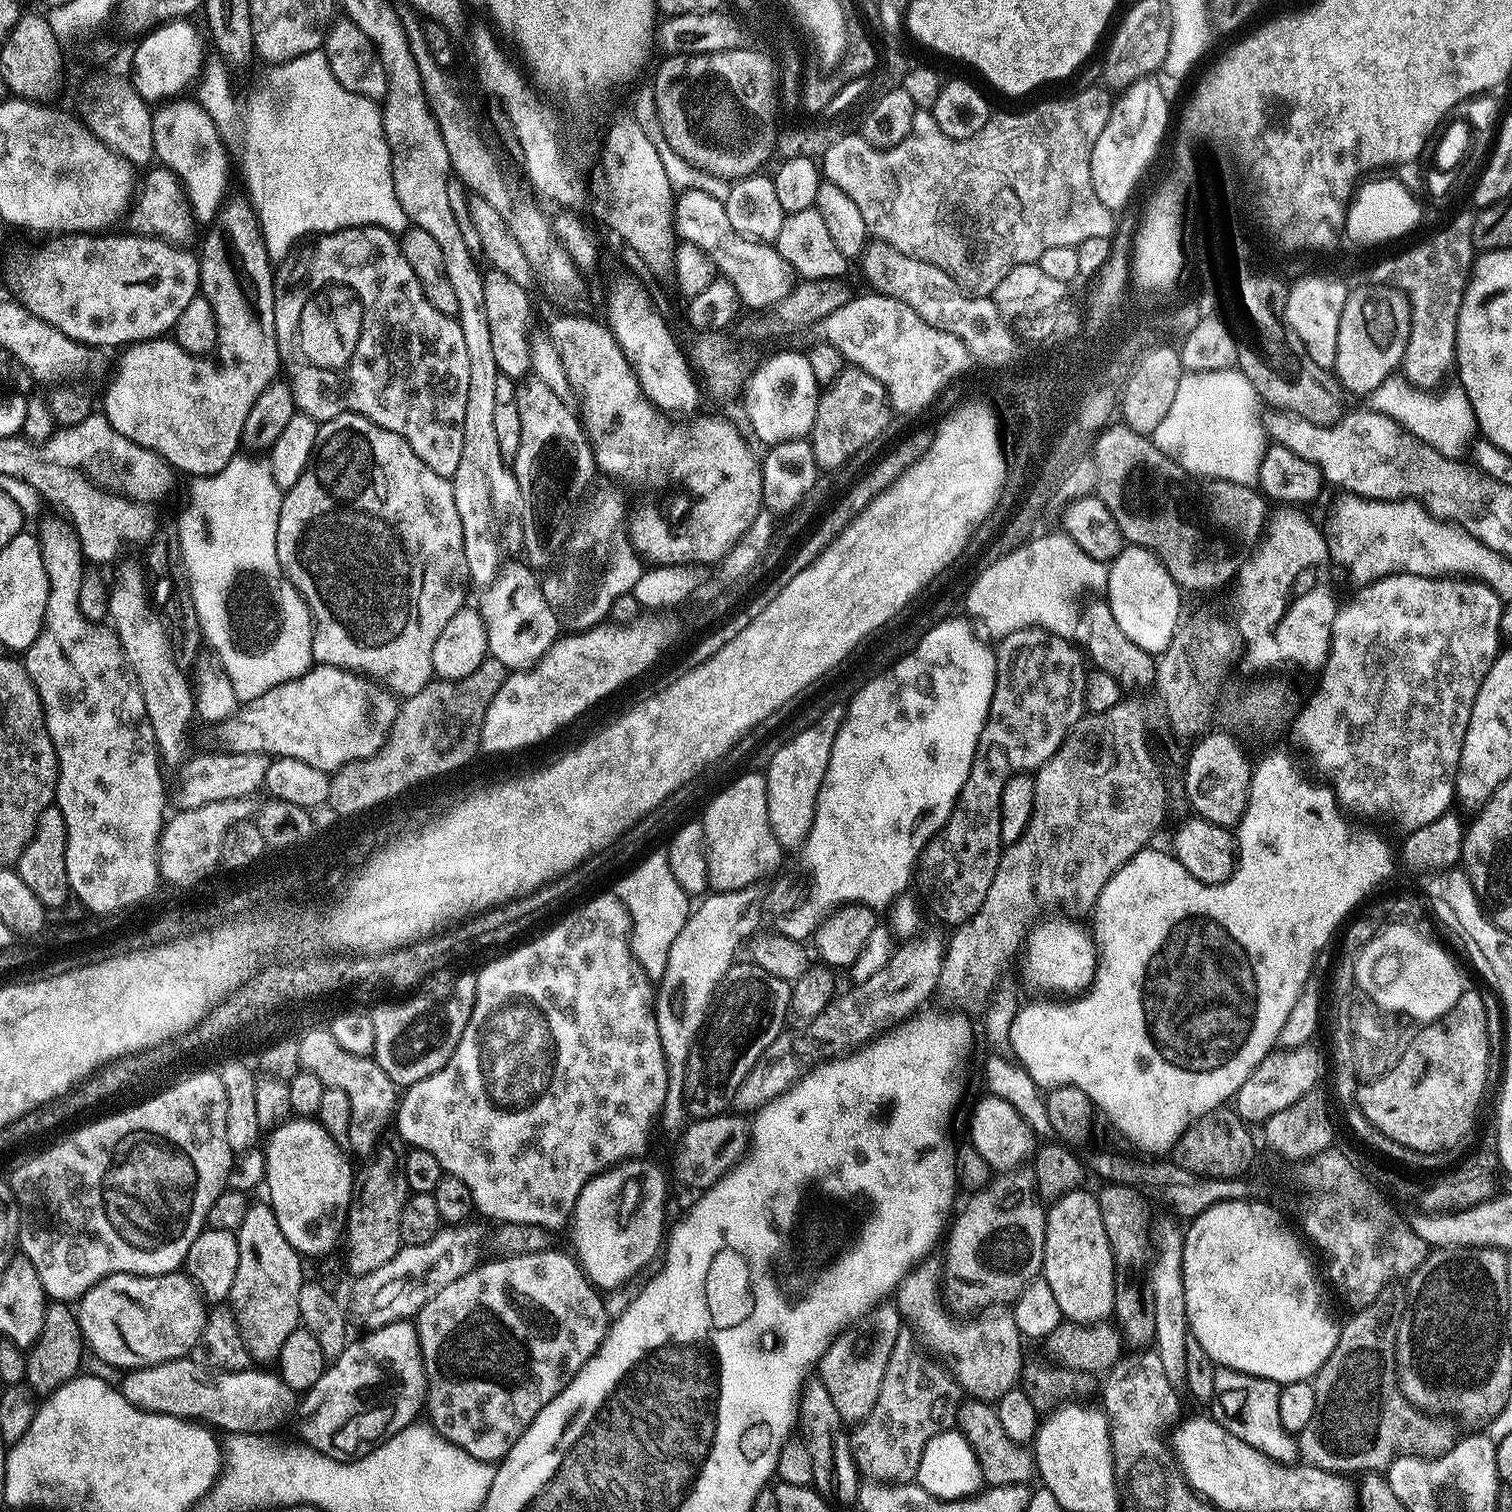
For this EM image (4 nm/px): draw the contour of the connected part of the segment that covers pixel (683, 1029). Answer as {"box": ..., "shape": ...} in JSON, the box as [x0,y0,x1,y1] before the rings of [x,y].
{"box":[654,886,761,1128],"shape":[[[756,886],[705,895],[697,903],[701,904],[689,911],[686,926],[682,926],[682,934],[678,934],[678,938],[674,938],[674,946],[670,946],[666,970],[654,992],[658,1038],[662,1038],[662,1050],[668,1059],[668,1089],[662,1113],[662,1124],[668,1128],[685,1123],[684,1071],[688,1069],[692,1043],[708,1018],[712,997],[716,995],[722,978],[726,978],[737,959],[736,951],[740,943],[756,928],[755,922],[748,920],[748,915],[755,910],[756,904],[758,908],[761,896],[761,889]]]}

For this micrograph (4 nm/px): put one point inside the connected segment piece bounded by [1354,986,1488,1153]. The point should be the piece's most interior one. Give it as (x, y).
(1428, 1100)

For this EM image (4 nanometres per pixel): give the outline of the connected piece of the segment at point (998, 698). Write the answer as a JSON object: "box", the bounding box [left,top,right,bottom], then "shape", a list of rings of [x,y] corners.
{"box":[914,628,1086,925],"shape":[[[1023,628],[1014,630],[995,645],[996,681],[994,694],[978,746],[974,750],[974,762],[970,774],[956,795],[956,804],[947,822],[930,839],[928,845],[920,852],[914,869],[914,884],[920,887],[926,903],[932,912],[944,924],[963,925],[986,902],[986,892],[994,874],[998,870],[1002,843],[999,830],[999,803],[1002,790],[1009,776],[1014,772],[1008,752],[1044,752],[1051,754],[1062,746],[1072,727],[1086,714],[1084,706],[1084,668],[1085,657],[1072,646],[1073,641],[1067,636],[1059,636],[1045,628]]]}

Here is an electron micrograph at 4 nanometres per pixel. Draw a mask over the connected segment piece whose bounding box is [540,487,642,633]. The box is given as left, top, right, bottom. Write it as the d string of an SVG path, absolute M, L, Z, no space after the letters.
M612 488L591 493L592 501L590 496L588 509L587 504L583 509L584 517L582 512L562 545L560 565L540 582L546 606L550 606L561 629L569 633L586 632L601 623L609 615L614 598L631 592L642 571L641 557L637 556L626 531L625 503L620 502L621 493Z

